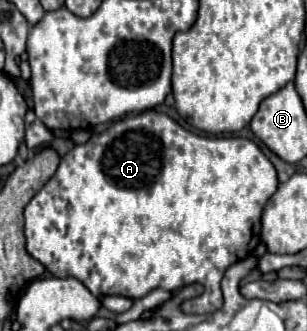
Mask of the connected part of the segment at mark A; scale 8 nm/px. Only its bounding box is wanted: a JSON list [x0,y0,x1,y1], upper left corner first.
[25,110,277,310]

